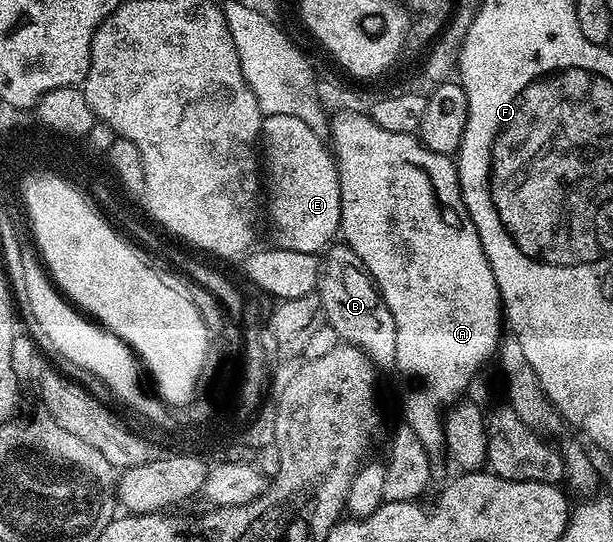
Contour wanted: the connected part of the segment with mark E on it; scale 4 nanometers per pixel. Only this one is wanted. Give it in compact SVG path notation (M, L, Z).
M268 115L262 120L260 154L264 159L264 190L270 193L270 218L274 221L274 238L278 241L275 243L281 249L292 252L318 254L325 251L335 241L342 221L338 166L324 138L312 132L308 124L296 116Z

